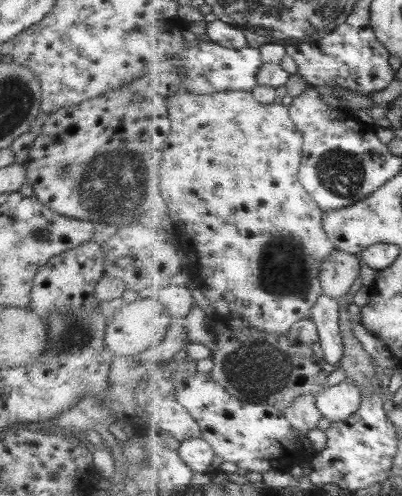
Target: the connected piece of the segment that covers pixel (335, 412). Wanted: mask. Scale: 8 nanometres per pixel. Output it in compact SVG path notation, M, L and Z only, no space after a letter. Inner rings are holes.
M345 378L338 385L324 388L317 394L317 406L329 421L344 421L362 404L362 390L353 380Z

